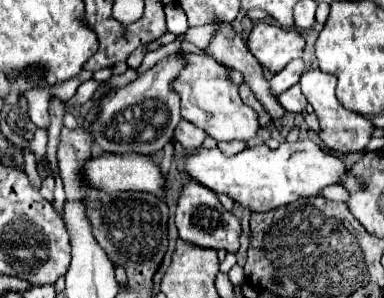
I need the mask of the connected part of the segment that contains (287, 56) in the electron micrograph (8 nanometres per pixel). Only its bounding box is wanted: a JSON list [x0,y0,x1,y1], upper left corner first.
[246,23,304,75]

